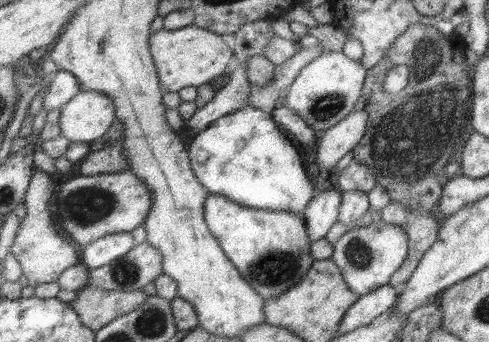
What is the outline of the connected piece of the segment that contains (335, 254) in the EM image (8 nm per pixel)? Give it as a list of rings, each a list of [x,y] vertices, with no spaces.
[[[375,218],[367,226],[351,228],[333,243],[330,261],[339,269],[349,291],[363,296],[389,283],[393,273],[407,257],[407,236],[401,228],[383,223]]]

